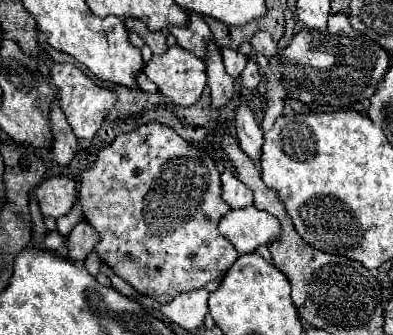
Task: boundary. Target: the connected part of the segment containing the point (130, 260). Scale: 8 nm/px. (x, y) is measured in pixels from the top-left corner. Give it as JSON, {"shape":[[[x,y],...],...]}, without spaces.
{"shape":[[[157,122],[143,124],[143,126],[139,126],[137,130],[133,130],[129,134],[119,134],[107,148],[103,148],[99,152],[99,156],[97,156],[95,166],[91,170],[83,172],[83,176],[81,176],[79,202],[81,202],[85,218],[89,220],[89,224],[101,236],[101,242],[95,248],[101,262],[105,262],[119,278],[123,278],[127,284],[131,284],[139,294],[145,294],[145,296],[157,300],[159,304],[171,302],[181,292],[203,288],[207,282],[217,280],[219,276],[223,276],[223,272],[227,272],[227,268],[237,260],[235,246],[227,238],[221,238],[221,234],[217,230],[219,220],[231,210],[231,206],[227,206],[227,202],[223,202],[223,198],[221,198],[221,180],[219,180],[219,172],[215,168],[215,162],[211,158],[195,158],[193,156],[193,146],[189,142],[185,142],[181,136],[177,136],[171,128],[163,126],[163,124],[157,124]]]}

